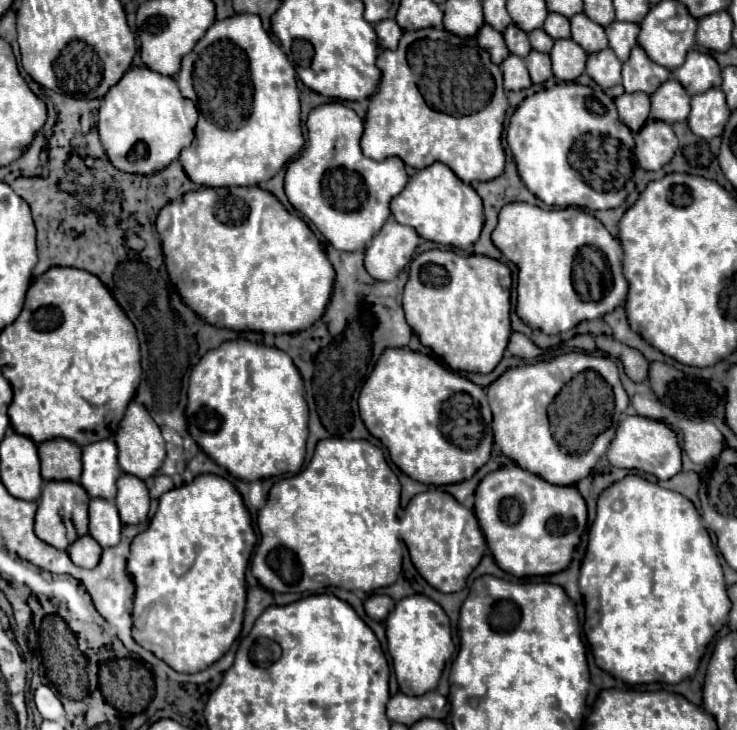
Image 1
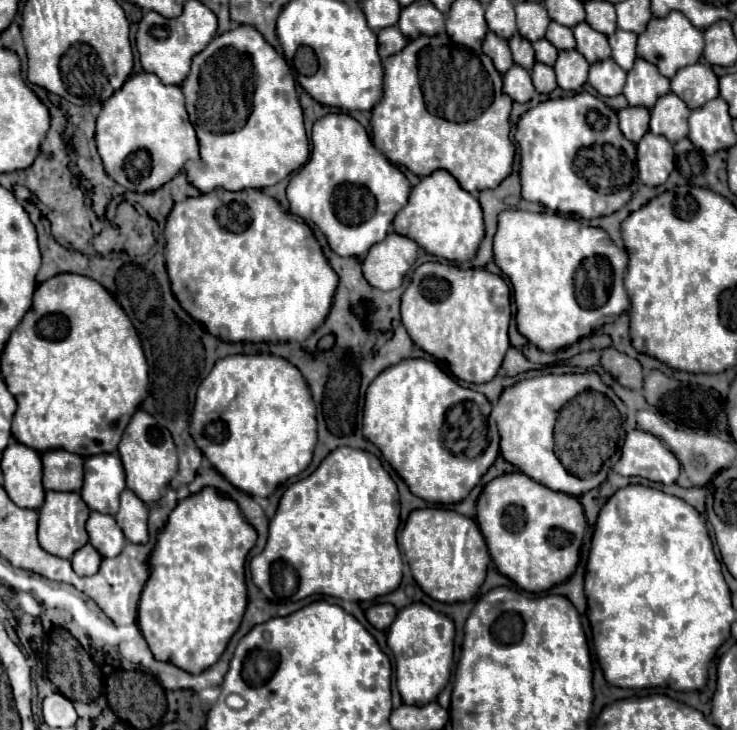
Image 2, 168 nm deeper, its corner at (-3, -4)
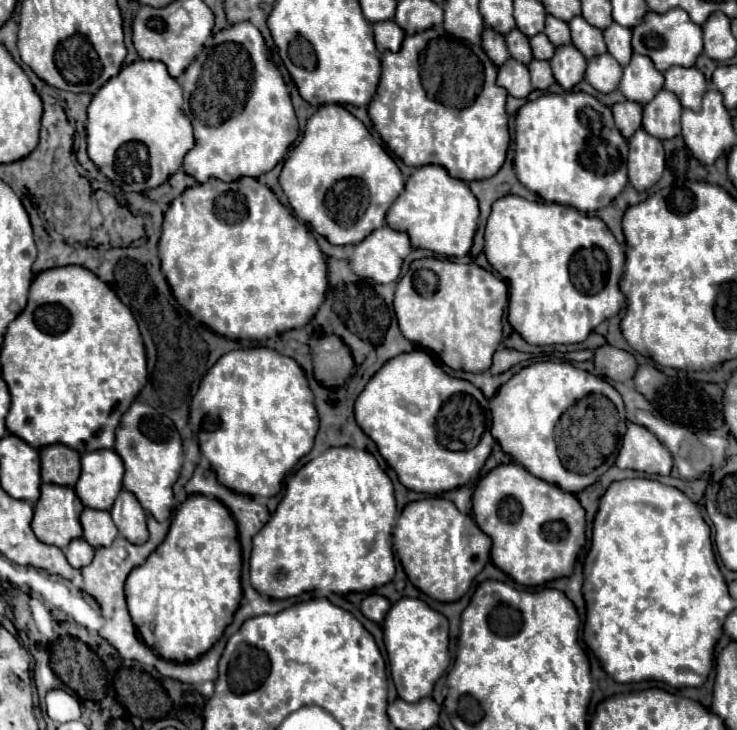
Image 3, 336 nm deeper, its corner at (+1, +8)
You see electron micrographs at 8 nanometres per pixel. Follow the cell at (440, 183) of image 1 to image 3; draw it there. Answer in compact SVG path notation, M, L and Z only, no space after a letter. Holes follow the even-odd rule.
M443 166L417 168L399 198L387 212L389 228L407 232L415 248L427 248L441 256L465 256L471 250L479 220L479 202L463 180L455 180Z

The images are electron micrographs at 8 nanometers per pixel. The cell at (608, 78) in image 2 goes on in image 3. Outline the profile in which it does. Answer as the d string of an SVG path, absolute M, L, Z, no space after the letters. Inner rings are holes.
M603 54L603 56L595 56L587 62L587 70L585 70L585 80L599 92L613 92L619 86L623 68L619 66L619 62L611 56L611 54Z

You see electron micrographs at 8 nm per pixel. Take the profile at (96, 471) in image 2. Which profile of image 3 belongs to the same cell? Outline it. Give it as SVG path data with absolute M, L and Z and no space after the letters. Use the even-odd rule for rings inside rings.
M95 450L81 454L81 472L75 492L81 502L95 510L111 510L123 478L123 460L111 450Z

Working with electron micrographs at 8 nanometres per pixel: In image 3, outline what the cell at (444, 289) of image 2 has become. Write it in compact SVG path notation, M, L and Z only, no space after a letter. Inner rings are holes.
M431 256L411 262L409 272L397 282L393 302L399 328L407 340L433 350L445 366L465 372L483 372L491 366L491 356L497 350L503 334L501 318L505 312L505 304L507 304L507 284L493 272L473 262L457 264L451 260L439 260Z

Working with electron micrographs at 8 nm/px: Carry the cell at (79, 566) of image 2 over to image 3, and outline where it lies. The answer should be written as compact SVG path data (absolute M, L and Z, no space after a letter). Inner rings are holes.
M75 538L75 540L71 540L71 544L63 552L73 568L83 568L93 560L95 548L91 548L91 544L87 544L87 540Z

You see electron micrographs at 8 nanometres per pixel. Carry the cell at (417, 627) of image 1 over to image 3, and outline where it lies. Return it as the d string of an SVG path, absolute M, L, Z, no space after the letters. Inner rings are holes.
M401 598L391 606L383 622L385 648L397 694L405 702L417 702L431 696L433 684L449 666L449 622L419 598Z

